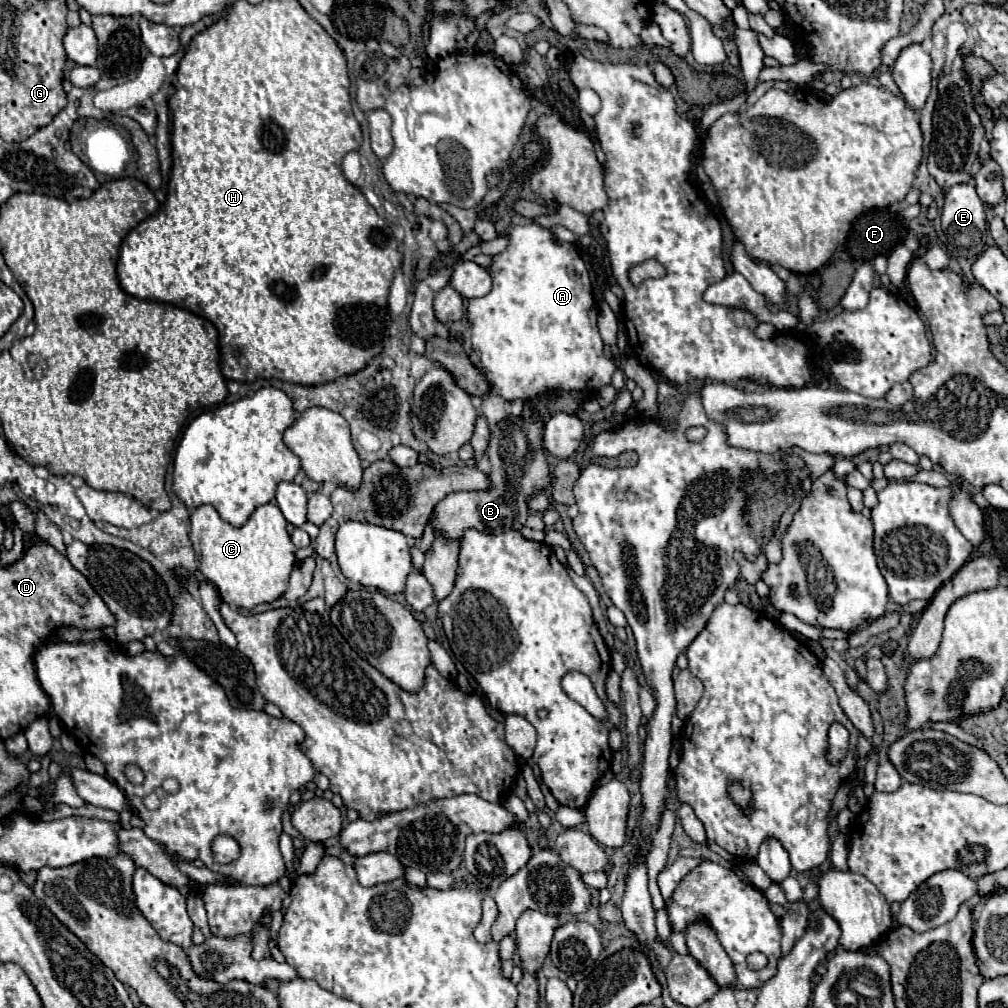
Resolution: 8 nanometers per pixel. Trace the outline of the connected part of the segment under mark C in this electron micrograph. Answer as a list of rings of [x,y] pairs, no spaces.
[[[276,503],[260,505],[242,527],[232,527],[230,523],[222,521],[212,505],[200,505],[190,515],[190,541],[200,563],[198,571],[218,589],[222,601],[226,603],[232,603],[240,609],[252,609],[260,603],[272,603],[288,587],[288,577],[296,563],[296,545],[290,541],[290,535],[286,531],[286,519],[282,519],[282,511],[278,511]]]

